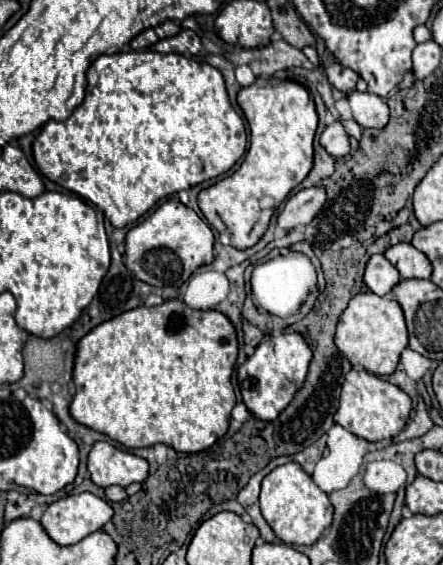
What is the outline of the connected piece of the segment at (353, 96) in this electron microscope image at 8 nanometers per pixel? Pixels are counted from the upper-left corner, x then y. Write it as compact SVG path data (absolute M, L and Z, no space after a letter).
M353 90L353 92L347 92L347 102L351 106L353 120L361 128L379 128L387 124L389 110L387 110L387 104L379 96Z

